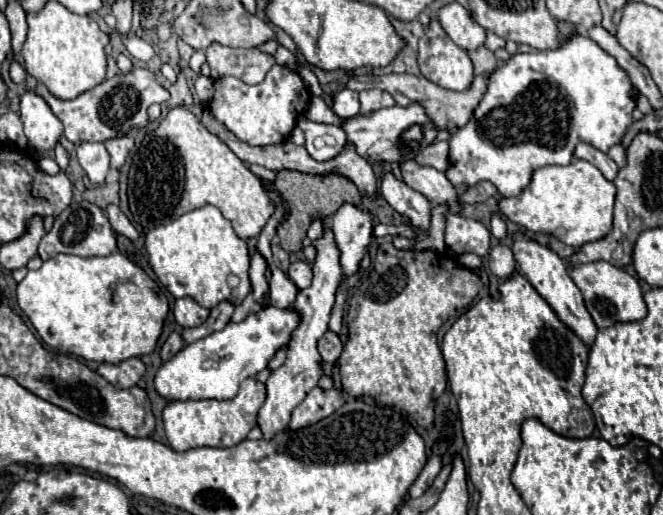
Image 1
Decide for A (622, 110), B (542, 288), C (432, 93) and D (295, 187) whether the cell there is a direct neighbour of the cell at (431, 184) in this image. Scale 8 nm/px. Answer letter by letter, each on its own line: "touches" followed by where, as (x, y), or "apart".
A: touches (450, 182)
B: apart
C: apart
D: apart

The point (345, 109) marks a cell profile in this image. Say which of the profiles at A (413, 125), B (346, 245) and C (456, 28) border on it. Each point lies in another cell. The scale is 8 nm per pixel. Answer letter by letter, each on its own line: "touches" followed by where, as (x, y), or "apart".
A: touches (350, 117)
B: apart
C: apart

